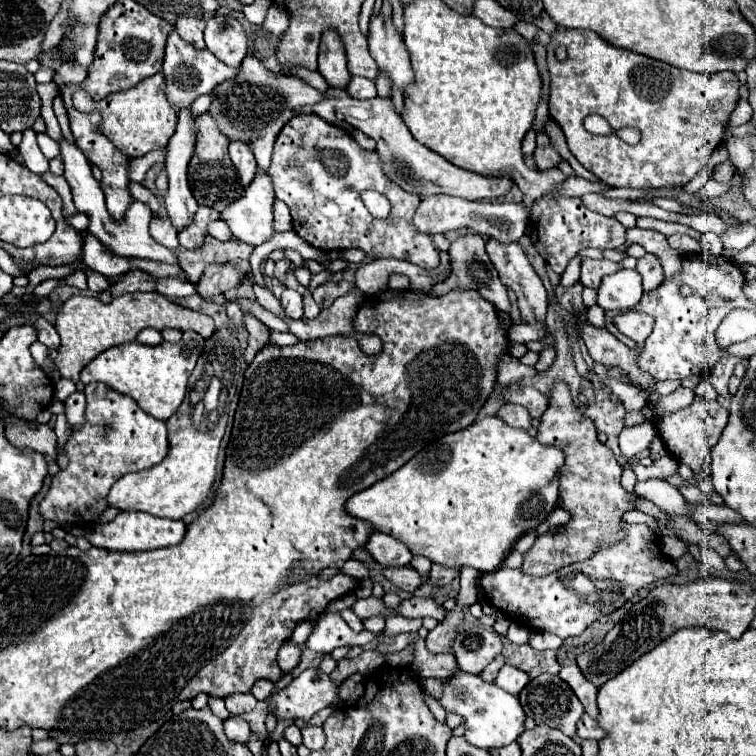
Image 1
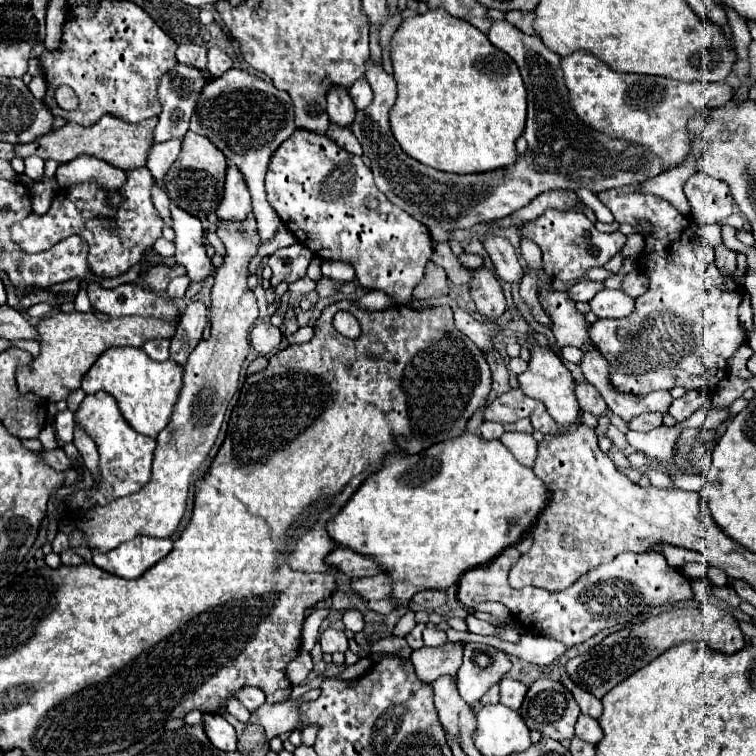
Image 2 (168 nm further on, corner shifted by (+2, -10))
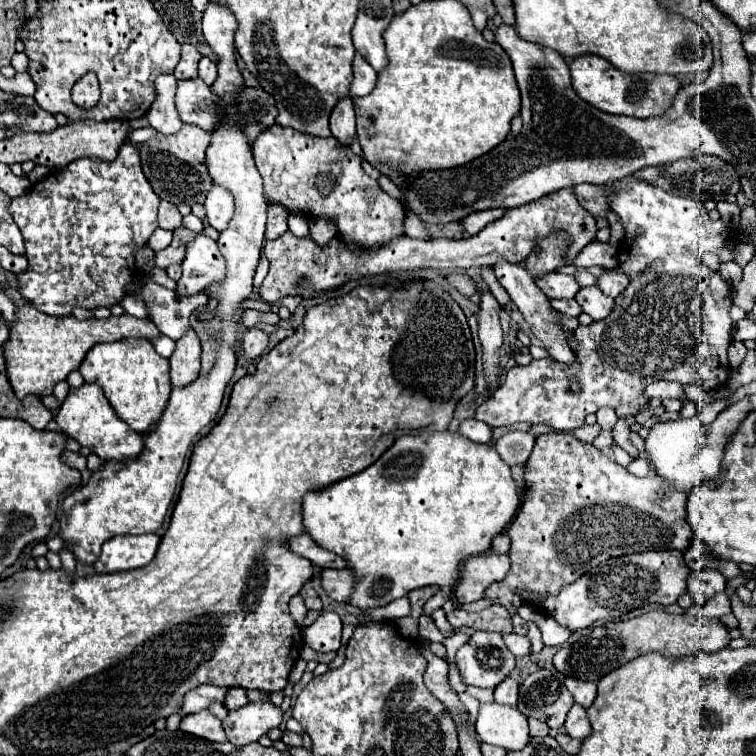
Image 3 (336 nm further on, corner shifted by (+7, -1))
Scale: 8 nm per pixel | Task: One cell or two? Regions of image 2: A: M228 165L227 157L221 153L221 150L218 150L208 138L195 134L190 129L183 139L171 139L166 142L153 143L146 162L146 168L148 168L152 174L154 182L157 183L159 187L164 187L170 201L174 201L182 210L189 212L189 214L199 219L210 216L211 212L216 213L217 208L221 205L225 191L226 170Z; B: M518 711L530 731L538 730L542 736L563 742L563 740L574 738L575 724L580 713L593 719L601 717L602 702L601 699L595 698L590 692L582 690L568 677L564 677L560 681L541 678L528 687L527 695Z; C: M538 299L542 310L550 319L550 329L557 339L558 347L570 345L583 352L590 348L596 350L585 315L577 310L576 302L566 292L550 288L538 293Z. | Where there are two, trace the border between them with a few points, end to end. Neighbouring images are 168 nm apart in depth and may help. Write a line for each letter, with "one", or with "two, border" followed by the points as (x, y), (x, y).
A: two, border (182, 139), (179, 153), (163, 178), (164, 186)
B: two, border (560, 680), (572, 696), (580, 712)
C: one

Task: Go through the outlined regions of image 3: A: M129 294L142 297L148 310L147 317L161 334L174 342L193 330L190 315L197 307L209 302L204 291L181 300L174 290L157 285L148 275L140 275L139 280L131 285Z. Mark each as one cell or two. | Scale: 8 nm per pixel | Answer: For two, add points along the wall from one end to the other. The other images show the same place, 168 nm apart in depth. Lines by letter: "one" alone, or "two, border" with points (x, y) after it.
A: one

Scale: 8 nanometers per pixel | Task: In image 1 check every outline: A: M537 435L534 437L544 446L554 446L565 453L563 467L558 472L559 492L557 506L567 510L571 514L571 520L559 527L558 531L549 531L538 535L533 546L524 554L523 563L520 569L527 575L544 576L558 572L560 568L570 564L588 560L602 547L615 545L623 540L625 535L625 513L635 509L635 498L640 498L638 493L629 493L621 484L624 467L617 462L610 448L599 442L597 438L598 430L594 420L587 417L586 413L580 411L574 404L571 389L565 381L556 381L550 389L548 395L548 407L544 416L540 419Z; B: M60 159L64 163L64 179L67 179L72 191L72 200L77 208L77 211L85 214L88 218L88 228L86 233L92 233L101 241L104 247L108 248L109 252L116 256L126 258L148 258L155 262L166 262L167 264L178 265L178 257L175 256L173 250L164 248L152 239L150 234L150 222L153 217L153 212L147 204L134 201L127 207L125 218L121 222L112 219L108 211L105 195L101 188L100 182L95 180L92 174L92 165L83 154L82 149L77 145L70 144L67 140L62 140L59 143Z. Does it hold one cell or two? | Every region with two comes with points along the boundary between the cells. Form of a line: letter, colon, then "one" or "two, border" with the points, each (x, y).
A: one
B: one

